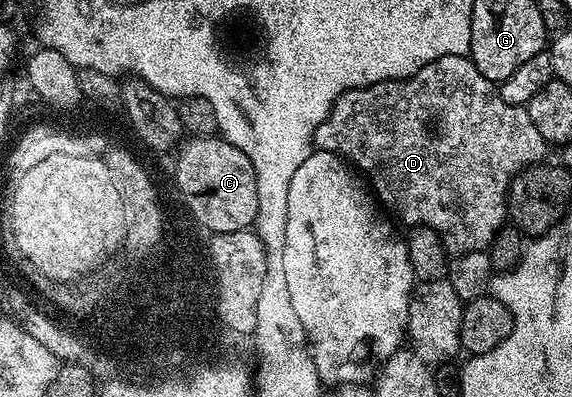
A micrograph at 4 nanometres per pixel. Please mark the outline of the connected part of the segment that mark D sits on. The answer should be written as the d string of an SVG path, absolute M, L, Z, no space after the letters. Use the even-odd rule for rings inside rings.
M470 55L437 58L437 62L417 70L417 74L408 76L405 80L386 80L385 82L370 84L364 88L354 88L348 92L342 92L335 99L335 104L331 107L331 113L327 115L325 122L321 122L321 126L317 126L313 144L318 151L336 153L342 156L348 164L358 169L369 181L378 203L396 221L404 220L407 226L431 228L439 233L448 253L455 256L490 249L495 236L509 220L507 197L511 180L523 169L538 165L544 159L542 156L549 151L547 141L541 138L537 126L533 126L533 118L529 118L526 107L522 104L509 104L501 99L496 81L485 78L485 74L481 74L481 70L477 70L477 66L471 60Z

